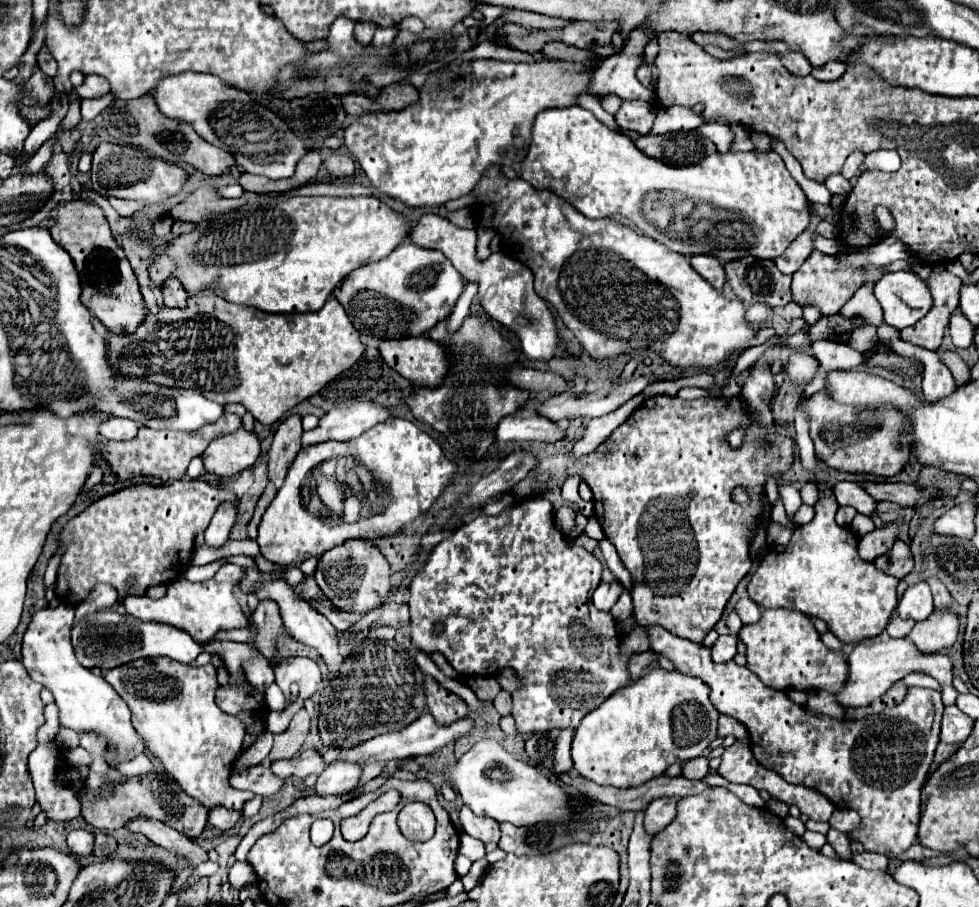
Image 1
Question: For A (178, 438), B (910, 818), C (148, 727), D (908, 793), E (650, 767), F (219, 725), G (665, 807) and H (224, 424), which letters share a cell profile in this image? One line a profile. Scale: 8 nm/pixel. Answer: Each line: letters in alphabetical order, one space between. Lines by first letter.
A H
B D
C F
E
G

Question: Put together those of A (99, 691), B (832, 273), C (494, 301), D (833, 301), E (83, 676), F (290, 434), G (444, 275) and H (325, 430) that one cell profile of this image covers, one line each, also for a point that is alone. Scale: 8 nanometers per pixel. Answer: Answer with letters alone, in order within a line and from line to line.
A E
B D
C
F
G
H

